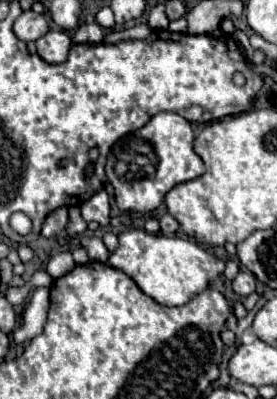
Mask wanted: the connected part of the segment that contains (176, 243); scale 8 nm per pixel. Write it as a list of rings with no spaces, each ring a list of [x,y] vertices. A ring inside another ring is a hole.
[[[146,230],[120,232],[118,248],[110,256],[108,264],[134,278],[140,290],[162,306],[184,306],[224,270],[224,262],[208,254],[196,242],[180,236],[148,234]]]

